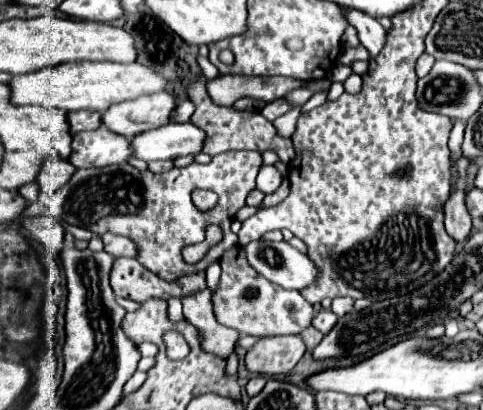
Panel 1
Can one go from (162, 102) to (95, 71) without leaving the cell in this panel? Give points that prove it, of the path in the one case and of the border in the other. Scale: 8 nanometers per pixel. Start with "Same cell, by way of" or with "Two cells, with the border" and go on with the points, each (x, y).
Two cells, with the border (102, 114), (107, 112), (108, 108), (111, 108), (114, 104), (165, 91)

